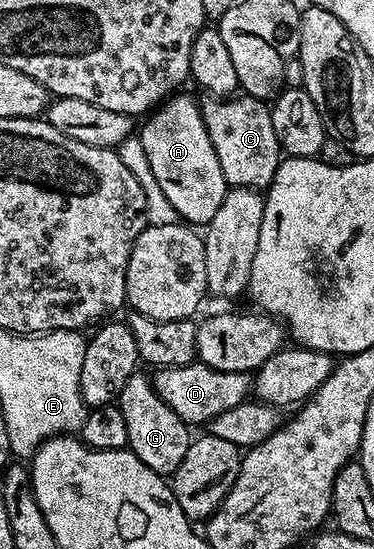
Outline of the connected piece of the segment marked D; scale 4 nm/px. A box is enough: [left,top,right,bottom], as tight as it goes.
[154,363,253,427]

